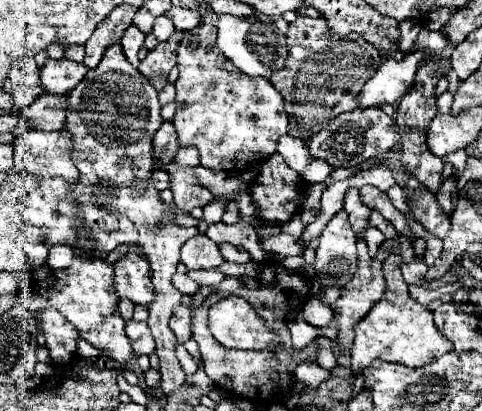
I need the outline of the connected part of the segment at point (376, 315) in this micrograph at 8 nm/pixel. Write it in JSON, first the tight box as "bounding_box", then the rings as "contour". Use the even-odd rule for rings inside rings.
{"bounding_box":[351,255,453,373],"contour":[[[389,255],[383,263],[383,275],[385,275],[385,293],[381,301],[375,303],[375,307],[365,315],[365,319],[359,321],[355,327],[355,341],[351,347],[351,369],[353,373],[359,373],[367,365],[371,365],[375,359],[389,361],[389,363],[401,363],[405,367],[417,369],[421,365],[427,365],[441,357],[443,353],[451,351],[453,345],[439,333],[433,321],[433,311],[409,295],[409,285],[403,281],[401,275],[401,263],[403,259],[399,255]]]}

